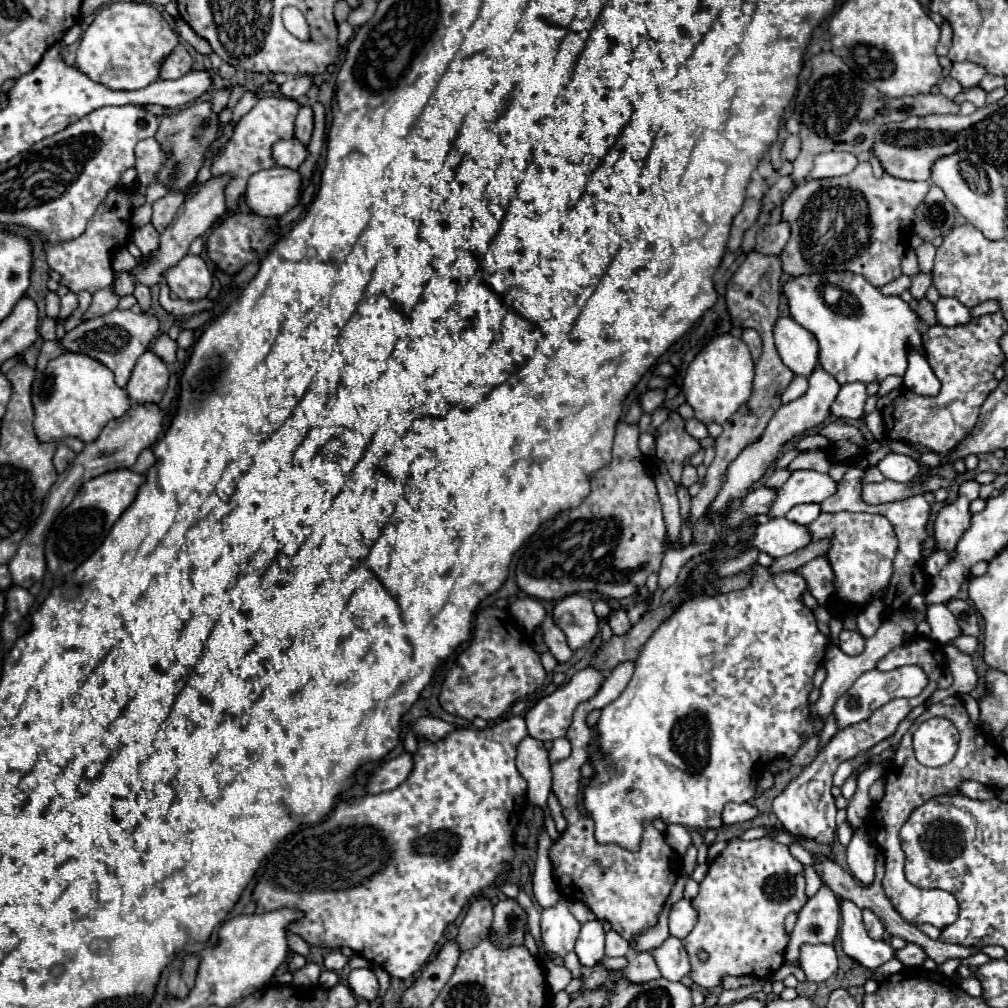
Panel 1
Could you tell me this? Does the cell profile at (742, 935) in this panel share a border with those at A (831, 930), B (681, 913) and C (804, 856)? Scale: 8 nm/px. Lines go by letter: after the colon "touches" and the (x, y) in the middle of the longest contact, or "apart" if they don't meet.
A: touches (785, 949)
B: touches (697, 918)
C: touches (794, 856)

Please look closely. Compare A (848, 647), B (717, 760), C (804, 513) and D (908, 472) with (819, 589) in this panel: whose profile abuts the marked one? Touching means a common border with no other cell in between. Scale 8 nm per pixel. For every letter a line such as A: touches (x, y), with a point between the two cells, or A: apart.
A: apart
B: touches (802, 580)
C: apart
D: apart

